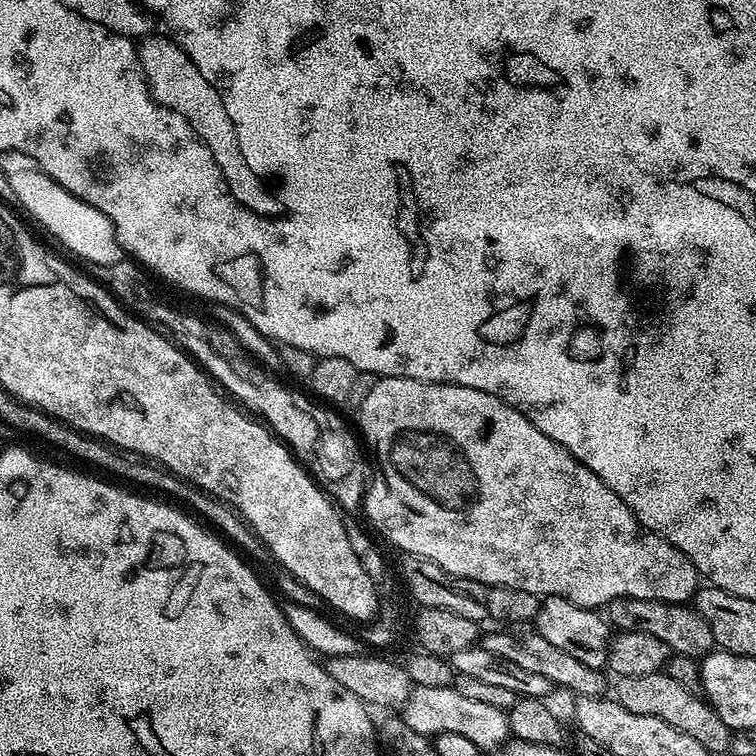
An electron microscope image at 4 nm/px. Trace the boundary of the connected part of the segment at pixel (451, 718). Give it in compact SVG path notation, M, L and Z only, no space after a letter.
M442 686L413 687L411 696L402 706L402 719L406 722L406 726L410 726L410 730L418 730L418 734L429 738L435 738L438 734L444 733L463 734L481 750L499 749L510 740L508 714L505 709L466 698L464 695L458 694L455 686L450 688Z

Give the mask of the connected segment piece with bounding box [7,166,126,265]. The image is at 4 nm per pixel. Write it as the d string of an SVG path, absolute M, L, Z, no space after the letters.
M16 166L7 169L15 202L58 238L66 249L86 260L85 263L109 265L126 258L124 248L116 238L113 223L107 216L89 203L82 202L76 195L70 194L44 172L28 167Z

